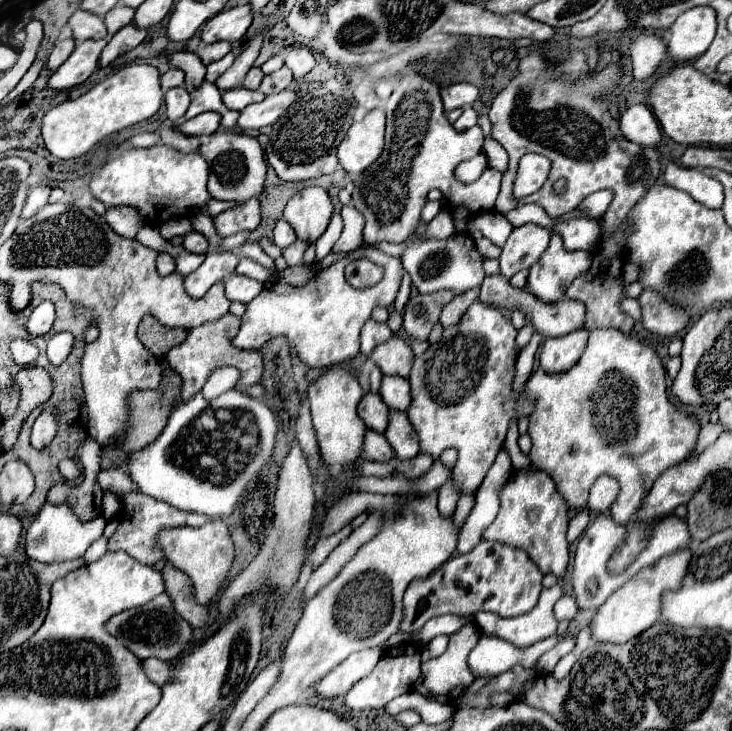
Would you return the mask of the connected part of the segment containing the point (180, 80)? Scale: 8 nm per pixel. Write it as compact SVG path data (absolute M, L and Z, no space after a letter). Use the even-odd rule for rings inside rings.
M170 67L170 69L162 75L162 89L168 91L168 89L172 89L172 87L184 85L184 77L186 77L186 75L184 75L180 69Z

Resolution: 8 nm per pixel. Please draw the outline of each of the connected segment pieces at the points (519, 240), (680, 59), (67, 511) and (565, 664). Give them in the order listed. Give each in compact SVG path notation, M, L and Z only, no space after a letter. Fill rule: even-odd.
M534 223L516 227L508 237L506 245L502 247L500 273L506 279L510 279L514 273L530 269L548 247L548 241L550 241L550 231L546 227Z
M694 7L682 13L668 29L668 55L674 63L688 63L704 55L716 33L712 7Z
M46 501L26 531L26 539L24 539L26 555L40 563L58 563L58 561L80 559L86 553L86 549L102 535L104 527L106 527L104 517L98 517L92 523L80 523L76 519L76 515L72 515L72 509L68 505L64 505L64 503L52 505Z
M568 653L566 657L562 657L560 661L558 661L558 665L554 667L554 671L552 671L552 677L554 679L564 679L568 673L570 673L570 669L572 669L572 665L576 663L576 655L574 653Z

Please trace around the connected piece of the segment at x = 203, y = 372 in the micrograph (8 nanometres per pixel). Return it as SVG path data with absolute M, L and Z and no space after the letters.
M226 313L224 317L212 321L212 323L204 323L200 327L194 327L188 331L188 337L184 339L184 343L176 345L166 357L172 363L172 367L180 373L184 385L182 385L182 399L188 401L196 391L202 389L202 385L206 383L206 379L210 377L210 373L218 367L236 367L240 371L240 375L244 375L244 383L260 383L262 381L262 373L264 373L264 363L262 363L262 353L260 351L248 351L248 349L238 349L232 345L234 335L240 329L240 317Z

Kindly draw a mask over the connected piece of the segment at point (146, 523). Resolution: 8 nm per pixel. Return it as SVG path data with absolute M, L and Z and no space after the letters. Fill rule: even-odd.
M127 493L121 496L122 509L118 513L118 521L120 527L116 529L116 533L110 537L108 541L108 549L110 551L124 551L130 557L134 557L136 561L144 563L144 565L154 565L158 561L164 559L164 551L158 545L158 533L162 529L168 527L182 527L182 525L190 525L190 527L200 527L208 521L206 515L192 515L186 511L180 511L167 503L156 501L154 498L142 493Z

